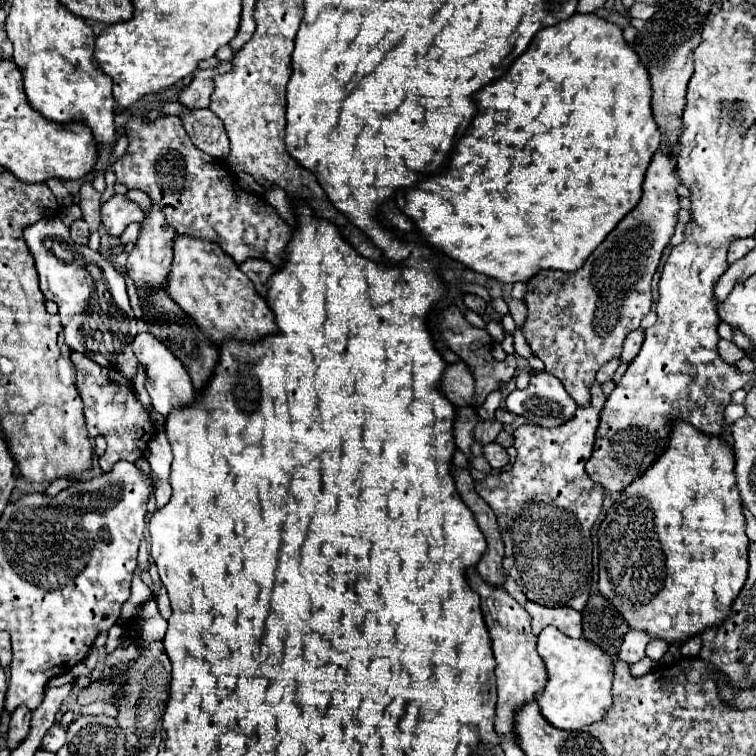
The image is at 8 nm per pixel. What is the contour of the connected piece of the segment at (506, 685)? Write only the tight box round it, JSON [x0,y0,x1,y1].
[468,568,548,742]

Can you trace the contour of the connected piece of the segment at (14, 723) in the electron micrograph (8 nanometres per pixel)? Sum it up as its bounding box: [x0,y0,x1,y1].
[8,706,30,748]

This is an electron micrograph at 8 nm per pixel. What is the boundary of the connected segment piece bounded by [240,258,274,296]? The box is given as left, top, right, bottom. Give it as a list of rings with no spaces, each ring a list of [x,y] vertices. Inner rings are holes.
[[[252,258],[252,260],[244,260],[240,264],[240,270],[252,280],[256,292],[260,296],[266,296],[266,280],[274,272],[274,266],[270,262],[264,262],[262,258]]]

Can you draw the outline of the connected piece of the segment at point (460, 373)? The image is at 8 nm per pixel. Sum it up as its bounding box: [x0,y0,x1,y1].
[442,364,474,406]

